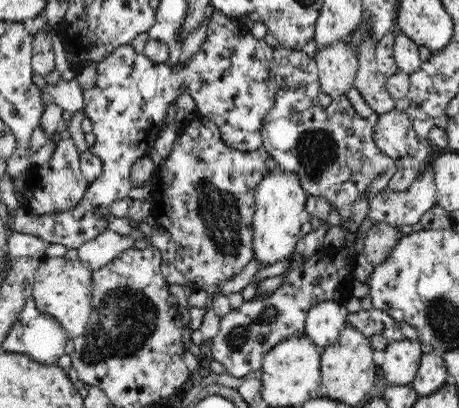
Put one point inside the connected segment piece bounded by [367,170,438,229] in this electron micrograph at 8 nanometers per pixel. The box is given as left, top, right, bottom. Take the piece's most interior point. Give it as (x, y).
(398, 209)

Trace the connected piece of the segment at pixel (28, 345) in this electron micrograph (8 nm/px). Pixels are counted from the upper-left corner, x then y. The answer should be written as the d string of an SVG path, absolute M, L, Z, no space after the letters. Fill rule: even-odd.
M30 297L20 312L16 322L12 324L10 332L3 342L3 350L8 353L20 353L28 355L34 361L43 365L54 365L58 358L64 355L64 348L69 336L66 329L53 317L38 310L33 297Z

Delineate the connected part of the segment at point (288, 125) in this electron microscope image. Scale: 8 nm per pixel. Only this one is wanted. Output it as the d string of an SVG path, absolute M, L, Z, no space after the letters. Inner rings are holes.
M278 44L272 48L272 72L276 82L274 106L264 117L262 124L262 144L271 158L278 163L278 169L298 175L300 185L307 196L322 197L330 203L332 211L338 211L340 223L353 219L352 206L369 188L372 181L384 174L393 160L382 154L373 139L373 124L360 117L354 107L344 98L340 106L331 100L323 100L320 82L316 82L316 64L314 58L302 50L284 48Z

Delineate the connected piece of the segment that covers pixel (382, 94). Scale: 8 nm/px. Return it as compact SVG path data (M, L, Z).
M374 37L362 39L357 52L359 52L359 67L353 83L362 98L373 108L377 114L391 112L396 100L387 92L387 78L378 70L375 57Z

